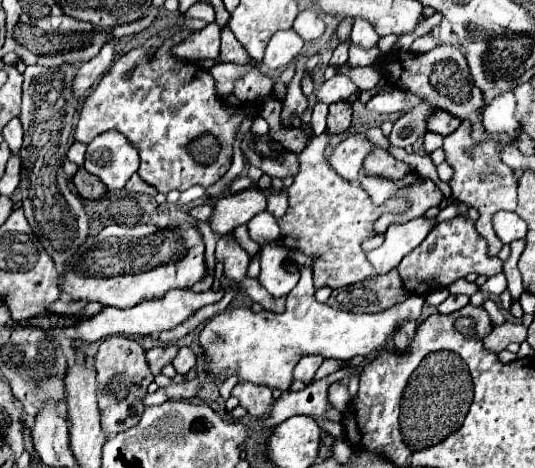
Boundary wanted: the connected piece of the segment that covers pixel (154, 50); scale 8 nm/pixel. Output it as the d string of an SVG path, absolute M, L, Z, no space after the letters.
M170 26L156 36L148 38L142 46L132 48L130 52L122 54L112 68L102 76L100 84L94 88L94 92L86 98L82 112L80 112L80 122L76 126L74 138L78 142L90 144L98 134L108 132L108 130L118 130L122 132L128 142L138 150L140 156L140 168L138 176L154 186L158 192L168 194L170 190L180 190L184 192L186 188L200 184L208 188L214 184L220 176L226 174L226 170L232 164L232 142L238 126L246 118L244 108L250 106L240 106L236 110L224 106L216 92L216 82L212 74L188 60L180 60L172 54L172 48L186 40L194 30L190 28L178 28Z

